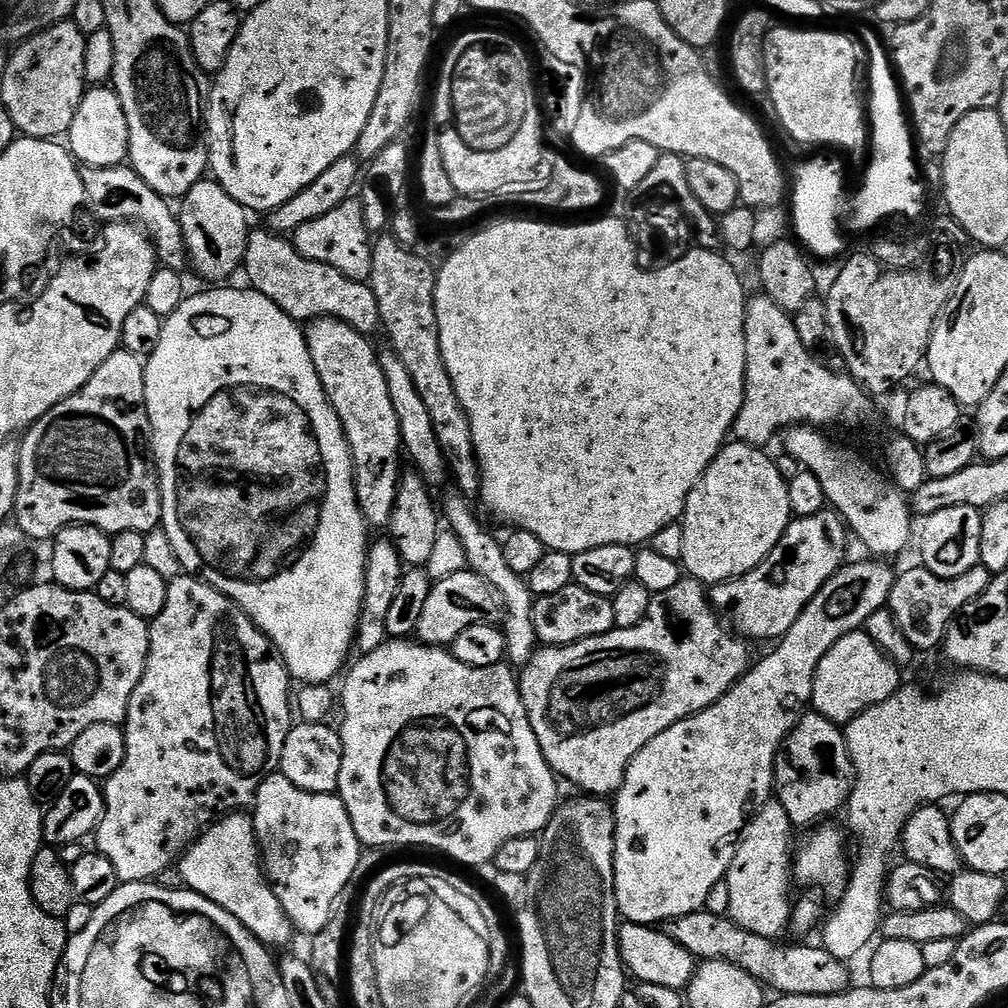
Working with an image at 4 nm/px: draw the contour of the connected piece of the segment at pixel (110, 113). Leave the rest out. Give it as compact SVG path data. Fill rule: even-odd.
M111 86L89 87L82 102L78 102L74 122L66 133L66 144L73 157L85 168L113 168L128 160L129 142L130 126L116 89Z

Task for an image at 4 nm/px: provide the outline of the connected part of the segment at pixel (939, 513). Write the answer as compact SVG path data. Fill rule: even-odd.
M946 506L946 510L934 510L934 514L919 517L914 528L914 548L920 551L919 563L938 578L958 578L966 570L980 564L982 542L981 509L970 506Z

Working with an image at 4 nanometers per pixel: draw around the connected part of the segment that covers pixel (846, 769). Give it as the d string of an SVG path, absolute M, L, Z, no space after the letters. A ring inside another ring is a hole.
M815 710L805 711L788 733L786 750L776 757L774 796L780 801L782 810L786 810L797 829L811 829L847 805L853 783L852 759L848 757L848 744L841 725L818 715Z

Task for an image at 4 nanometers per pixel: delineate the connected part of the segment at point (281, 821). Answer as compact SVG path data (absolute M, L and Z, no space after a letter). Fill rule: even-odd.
M275 771L272 775L265 778L261 784L256 795L254 797L254 809L251 813L252 825L256 828L256 843L260 846L260 854L262 857L262 867L264 874L268 878L269 884L272 885L274 894L278 898L278 902L282 904L282 910L286 914L286 918L290 918L293 929L297 933L308 932L307 934L315 934L321 932L323 928L329 927L333 923L332 920L332 907L336 904L336 899L343 894L348 888L348 883L354 880L356 876L356 867L360 861L360 853L362 851L362 845L358 834L354 830L354 822L350 822L350 814L346 810L346 806L340 801L339 795L336 794L314 794L313 792L307 792L302 790L298 786L294 786L290 782L290 778L286 778L280 771Z

